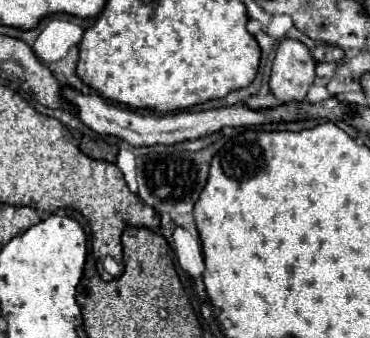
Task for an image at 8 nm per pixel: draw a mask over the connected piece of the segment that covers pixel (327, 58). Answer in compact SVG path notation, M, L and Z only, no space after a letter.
M319 44L315 50L313 50L313 58L317 62L339 62L343 58L343 48L339 46L333 46L333 44Z

